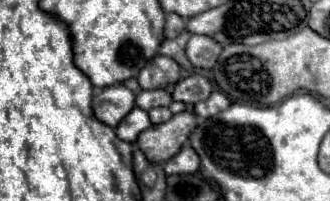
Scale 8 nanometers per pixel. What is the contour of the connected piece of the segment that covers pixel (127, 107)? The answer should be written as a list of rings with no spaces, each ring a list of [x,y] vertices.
[[[107,86],[99,94],[93,96],[93,112],[107,126],[115,128],[135,106],[135,94],[123,86]]]

